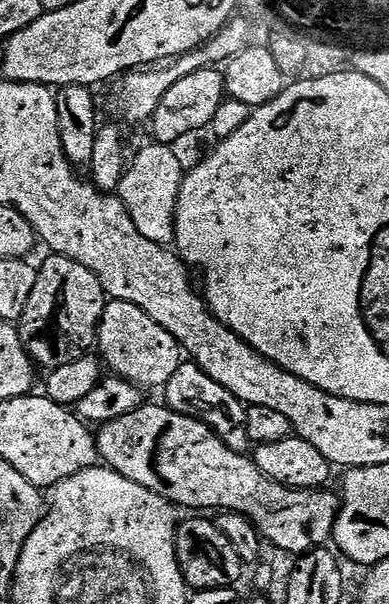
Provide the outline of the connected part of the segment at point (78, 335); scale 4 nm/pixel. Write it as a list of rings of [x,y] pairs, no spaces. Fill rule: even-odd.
[[[52,254],[44,263],[39,263],[34,292],[30,292],[26,312],[18,323],[20,339],[33,363],[51,372],[62,364],[85,357],[91,351],[88,349],[97,345],[105,305],[103,284],[90,268],[78,264],[78,260]]]

